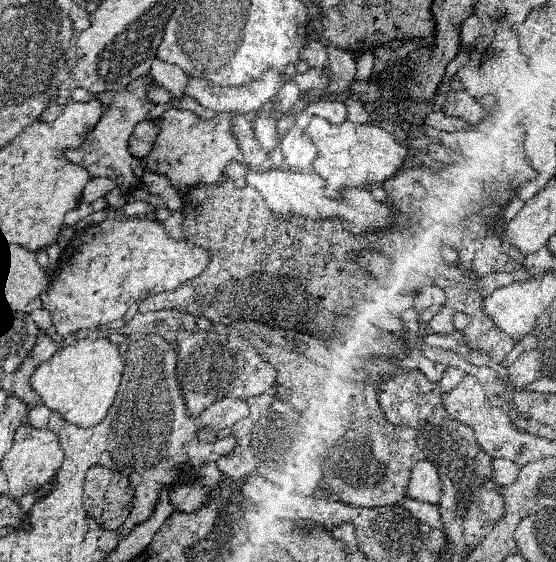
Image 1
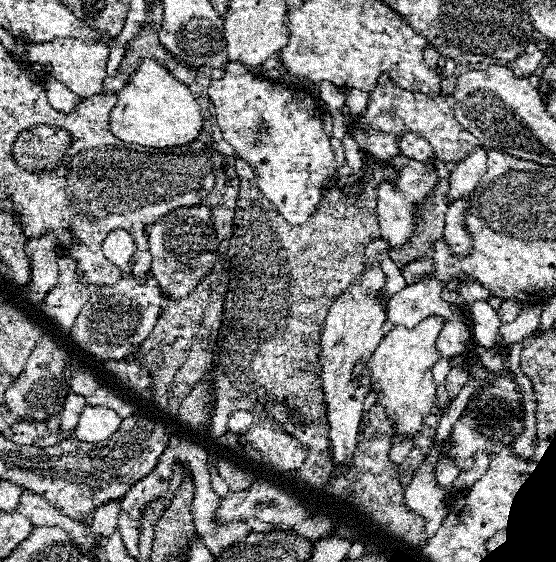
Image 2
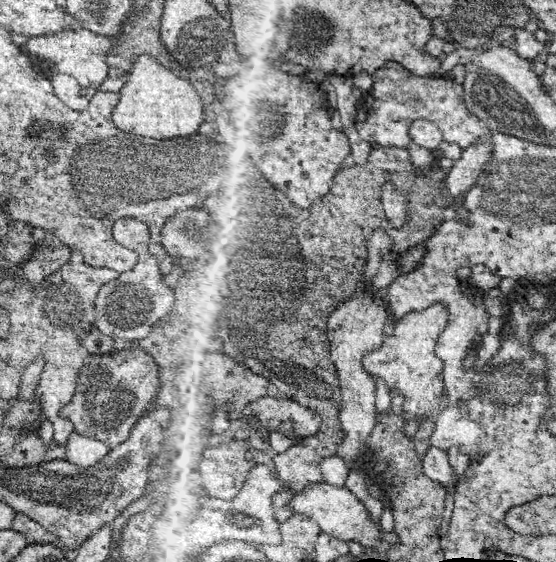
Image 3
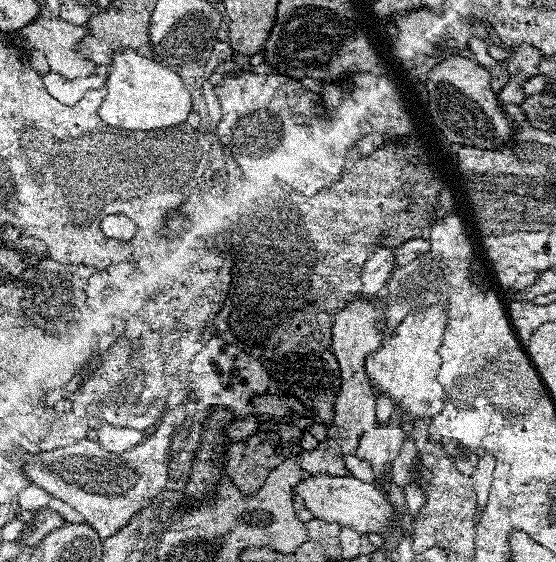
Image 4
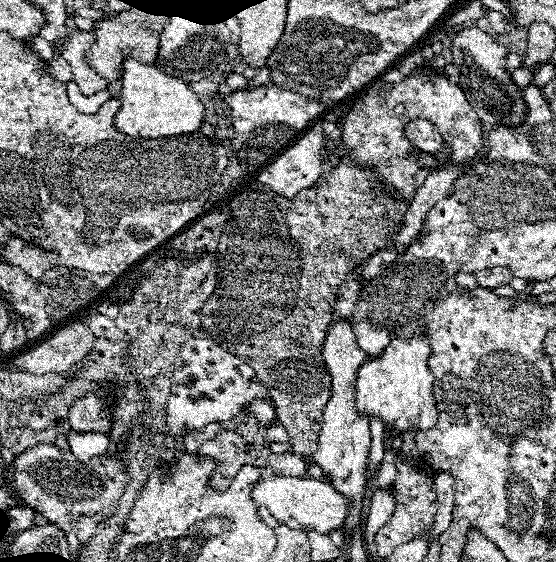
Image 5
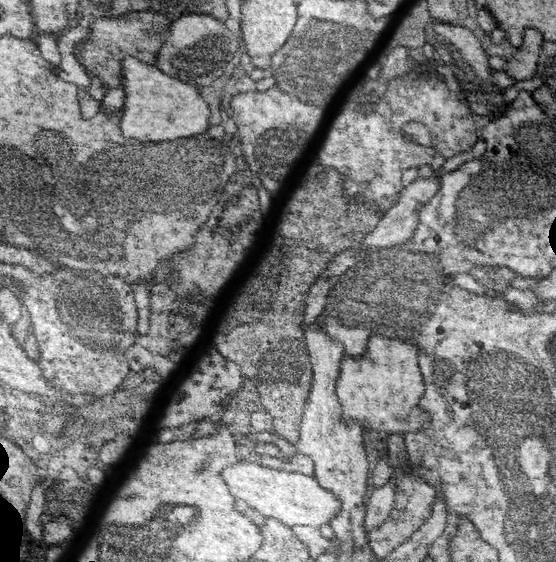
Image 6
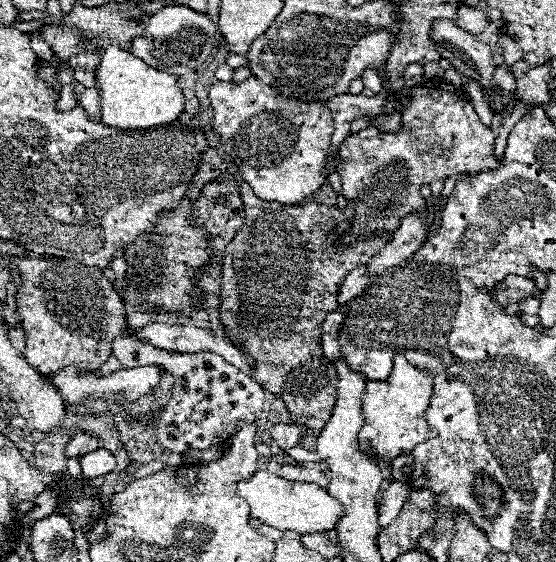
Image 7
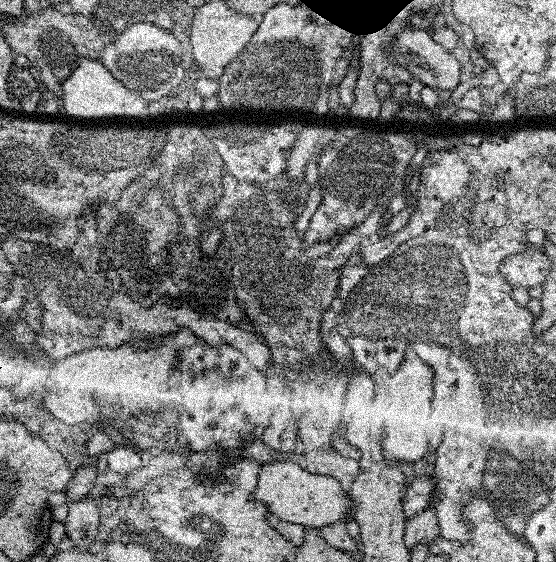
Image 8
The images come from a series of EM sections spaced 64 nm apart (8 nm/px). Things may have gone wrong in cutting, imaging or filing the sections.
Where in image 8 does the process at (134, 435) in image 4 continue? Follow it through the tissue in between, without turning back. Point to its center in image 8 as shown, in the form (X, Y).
(122, 460)

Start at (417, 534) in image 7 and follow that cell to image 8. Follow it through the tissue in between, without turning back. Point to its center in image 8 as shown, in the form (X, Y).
(424, 529)

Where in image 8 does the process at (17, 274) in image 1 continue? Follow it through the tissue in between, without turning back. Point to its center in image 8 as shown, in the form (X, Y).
(217, 35)

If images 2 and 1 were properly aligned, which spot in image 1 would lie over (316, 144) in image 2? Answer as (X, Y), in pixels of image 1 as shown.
(133, 232)

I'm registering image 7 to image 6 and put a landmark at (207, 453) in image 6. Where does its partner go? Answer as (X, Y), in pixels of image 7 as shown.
(232, 470)

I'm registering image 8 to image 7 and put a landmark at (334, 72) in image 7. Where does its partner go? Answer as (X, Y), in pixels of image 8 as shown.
(308, 95)

